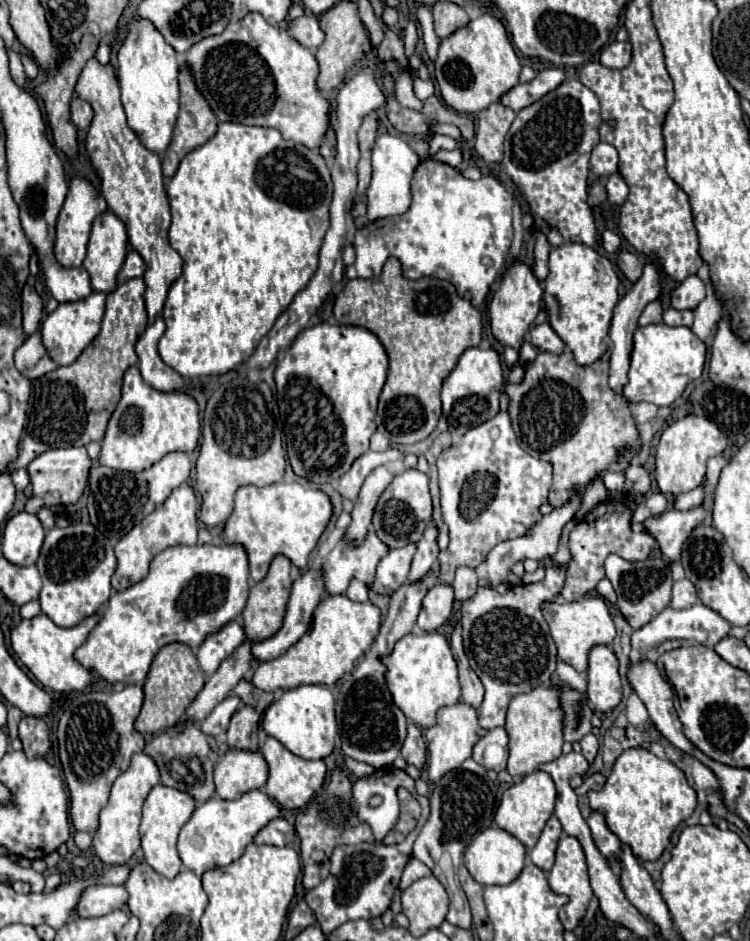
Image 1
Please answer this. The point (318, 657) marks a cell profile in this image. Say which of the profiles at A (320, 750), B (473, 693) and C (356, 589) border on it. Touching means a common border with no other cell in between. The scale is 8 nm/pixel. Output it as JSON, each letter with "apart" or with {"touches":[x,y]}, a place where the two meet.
{"A":{"touches":[307,684]},"B":"apart","C":{"touches":[354,600]}}

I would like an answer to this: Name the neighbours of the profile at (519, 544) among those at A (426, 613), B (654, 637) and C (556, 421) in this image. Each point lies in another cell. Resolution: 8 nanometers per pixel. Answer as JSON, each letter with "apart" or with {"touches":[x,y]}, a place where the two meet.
{"A":"apart","B":"apart","C":{"touches":[568,500]}}

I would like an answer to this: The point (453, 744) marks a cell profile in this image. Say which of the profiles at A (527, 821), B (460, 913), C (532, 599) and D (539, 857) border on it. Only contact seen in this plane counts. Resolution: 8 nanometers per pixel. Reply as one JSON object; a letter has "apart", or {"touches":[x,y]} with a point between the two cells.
{"A":"apart","B":{"touches":[451,770]},"C":{"touches":[477,719]},"D":"apart"}

